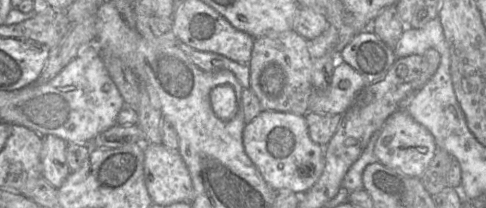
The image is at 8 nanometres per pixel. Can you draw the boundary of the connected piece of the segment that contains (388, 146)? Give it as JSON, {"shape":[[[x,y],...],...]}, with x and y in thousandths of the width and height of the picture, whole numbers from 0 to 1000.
{"shape":[[[831,524],[815,529],[782,620],[770,702],[772,774],[840,851],[864,856],[889,769],[899,702],[889,644]]]}

